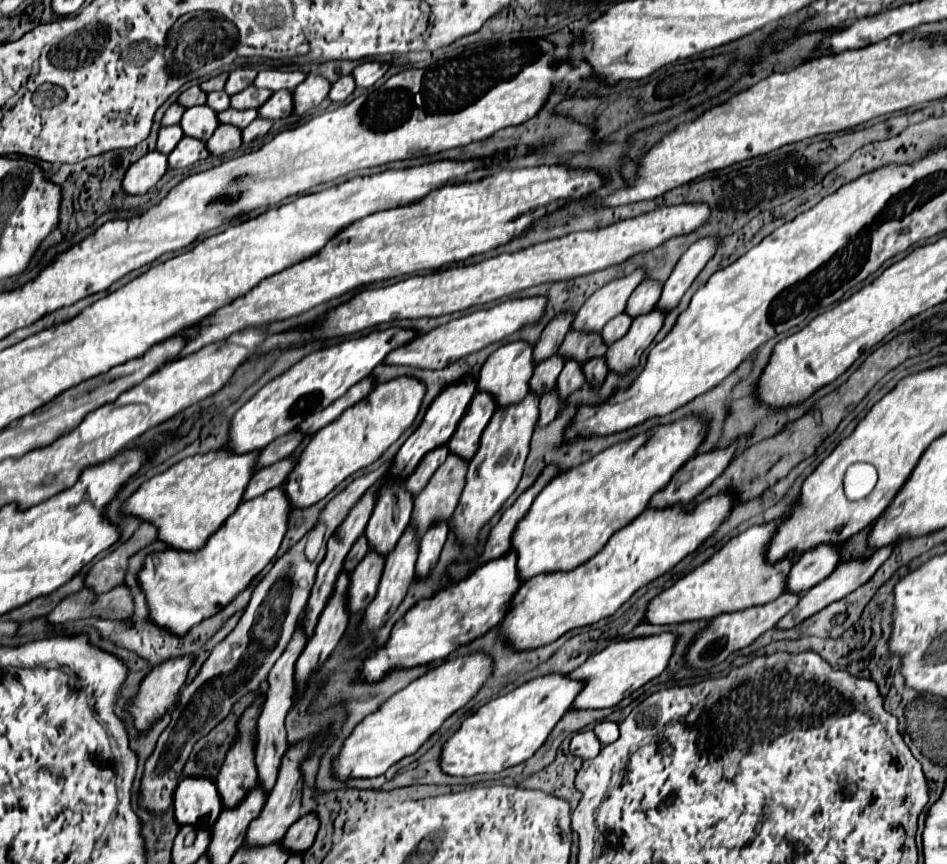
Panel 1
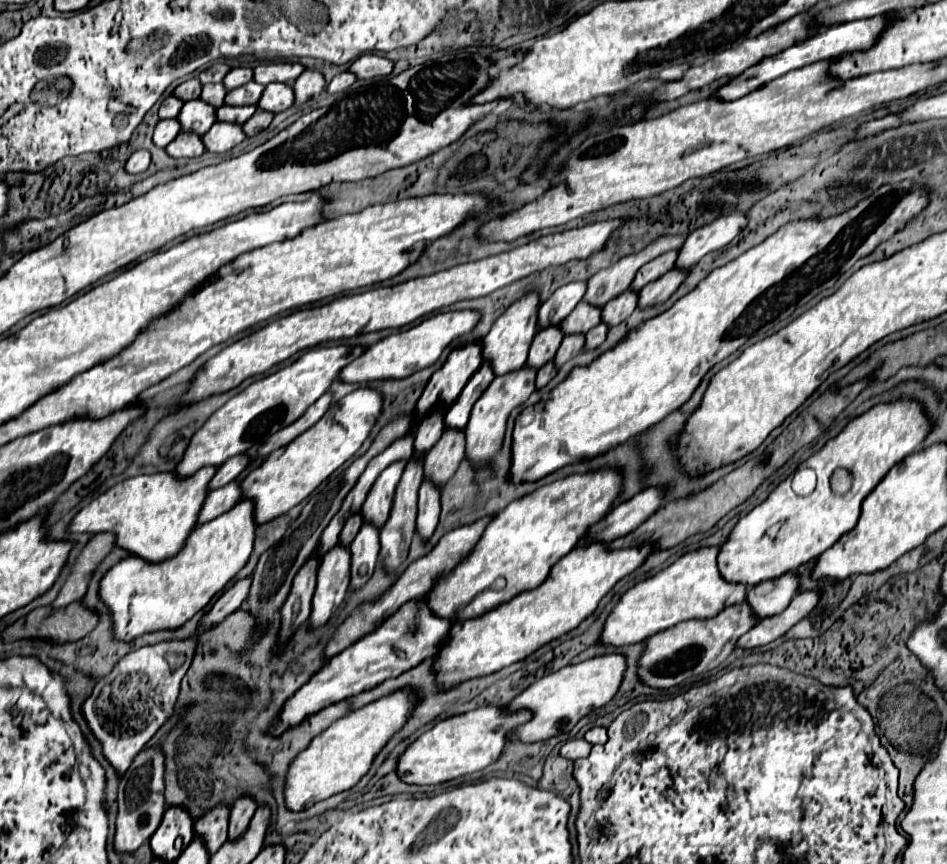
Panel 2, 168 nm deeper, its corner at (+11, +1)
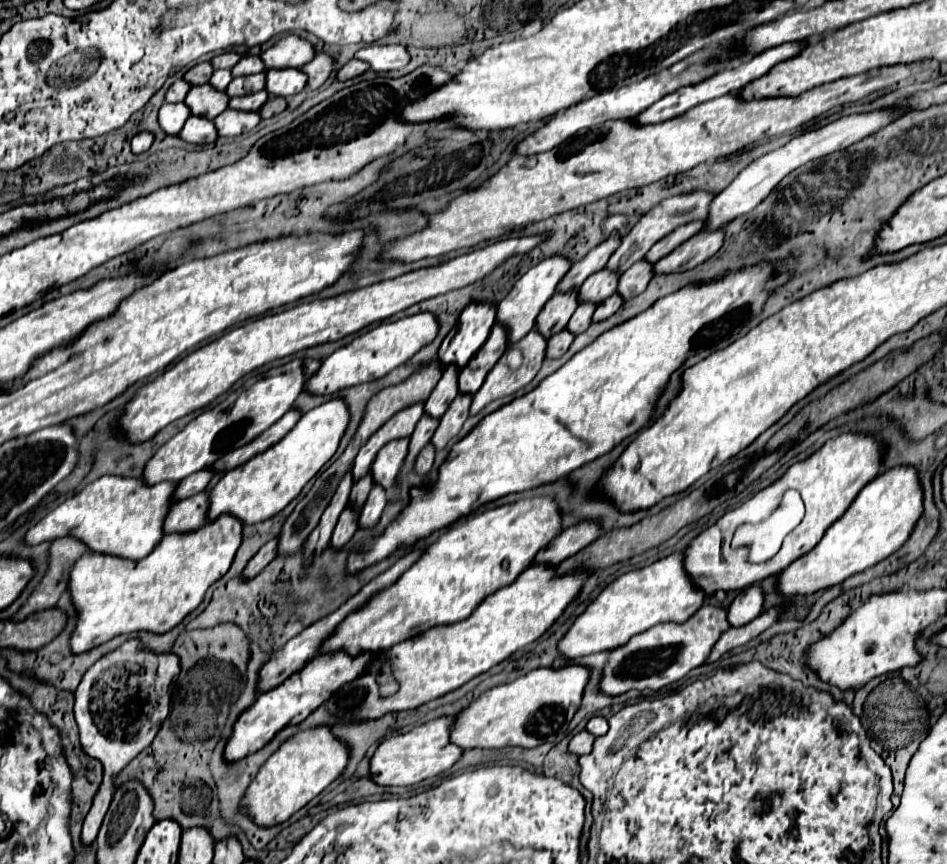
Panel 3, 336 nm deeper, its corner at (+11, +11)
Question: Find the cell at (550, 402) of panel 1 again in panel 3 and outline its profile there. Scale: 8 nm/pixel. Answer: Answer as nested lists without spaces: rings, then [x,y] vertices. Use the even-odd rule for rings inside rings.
[[[560,331],[554,337],[550,337],[548,349],[546,349],[546,359],[560,359],[568,351],[572,341],[574,341],[574,335],[570,335],[568,331]]]

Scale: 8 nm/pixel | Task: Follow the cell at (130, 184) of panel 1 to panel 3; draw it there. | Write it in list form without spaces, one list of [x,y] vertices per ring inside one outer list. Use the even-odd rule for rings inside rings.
[[[148,131],[134,135],[134,139],[132,139],[132,153],[140,155],[140,153],[148,151],[148,149],[150,149],[150,145],[152,145],[152,139],[154,139],[154,135],[152,135],[152,133],[148,133]]]

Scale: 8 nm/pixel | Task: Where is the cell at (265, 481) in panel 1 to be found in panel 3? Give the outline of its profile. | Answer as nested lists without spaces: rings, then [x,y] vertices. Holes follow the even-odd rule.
[[[198,493],[190,499],[176,501],[166,517],[166,533],[176,531],[190,531],[198,529],[208,521],[208,507],[210,507],[210,493]]]

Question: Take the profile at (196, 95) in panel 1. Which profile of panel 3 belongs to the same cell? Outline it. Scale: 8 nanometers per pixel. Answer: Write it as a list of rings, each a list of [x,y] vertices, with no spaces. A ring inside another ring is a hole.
[[[198,63],[184,73],[184,81],[188,81],[190,85],[204,85],[204,83],[208,83],[212,71],[214,69],[210,63]]]

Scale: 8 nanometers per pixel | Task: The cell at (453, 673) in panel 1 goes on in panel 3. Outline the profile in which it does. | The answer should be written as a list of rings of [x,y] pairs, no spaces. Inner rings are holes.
[[[330,725],[300,729],[294,737],[280,745],[280,749],[264,763],[256,779],[246,791],[244,805],[260,825],[276,825],[290,819],[334,779],[338,779],[350,761],[350,745],[332,735]],[[320,761],[324,761],[320,765]]]

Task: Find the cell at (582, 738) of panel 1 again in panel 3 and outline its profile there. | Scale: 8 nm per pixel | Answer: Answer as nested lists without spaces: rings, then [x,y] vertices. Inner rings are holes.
[[[580,731],[576,733],[572,739],[570,739],[570,753],[576,753],[576,755],[584,755],[584,753],[590,753],[592,751],[592,743],[594,743],[594,735],[590,735],[588,731]]]

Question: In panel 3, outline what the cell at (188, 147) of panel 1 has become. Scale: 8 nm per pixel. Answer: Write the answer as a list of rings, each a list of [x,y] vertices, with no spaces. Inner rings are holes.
[[[188,117],[188,121],[184,123],[182,131],[178,133],[178,137],[186,143],[192,145],[204,145],[204,143],[212,143],[216,141],[216,127],[212,121],[204,119],[204,117]]]

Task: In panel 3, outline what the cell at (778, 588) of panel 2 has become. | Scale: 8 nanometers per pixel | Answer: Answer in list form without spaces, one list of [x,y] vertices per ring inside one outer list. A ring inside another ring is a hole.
[[[750,585],[742,589],[732,601],[732,605],[728,607],[730,625],[738,627],[750,623],[762,613],[762,607],[764,607],[764,591],[760,585]]]

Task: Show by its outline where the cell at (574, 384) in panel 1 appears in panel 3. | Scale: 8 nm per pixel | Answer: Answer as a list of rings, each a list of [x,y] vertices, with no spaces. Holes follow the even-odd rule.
[[[582,303],[582,305],[578,305],[578,309],[574,311],[574,315],[572,315],[572,319],[568,321],[568,327],[566,327],[566,329],[568,329],[572,335],[584,333],[584,331],[590,327],[594,309],[596,309],[596,305],[592,305],[592,303]]]

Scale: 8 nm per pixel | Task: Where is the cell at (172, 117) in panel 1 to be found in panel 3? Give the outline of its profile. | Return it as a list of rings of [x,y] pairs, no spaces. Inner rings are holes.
[[[184,79],[174,81],[174,83],[170,85],[168,93],[166,93],[166,101],[168,101],[168,103],[180,103],[180,101],[184,101],[188,89],[190,89],[190,85],[188,85]]]

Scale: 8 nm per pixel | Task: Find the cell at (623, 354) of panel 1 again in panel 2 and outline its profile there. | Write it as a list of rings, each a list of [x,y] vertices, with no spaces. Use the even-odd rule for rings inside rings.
[[[670,269],[670,271],[664,273],[664,277],[660,277],[658,281],[648,283],[648,285],[642,287],[642,291],[640,291],[638,305],[640,305],[640,307],[650,307],[650,305],[664,303],[664,301],[680,287],[680,283],[686,279],[688,273],[690,273],[690,269],[686,269],[686,273],[682,273],[682,269]]]

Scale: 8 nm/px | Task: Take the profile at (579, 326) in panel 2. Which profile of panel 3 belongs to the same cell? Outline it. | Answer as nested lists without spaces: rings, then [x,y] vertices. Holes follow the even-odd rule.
[[[602,269],[602,271],[590,275],[590,279],[586,279],[582,283],[582,287],[578,289],[578,303],[600,305],[604,299],[614,295],[616,285],[618,285],[618,275]]]

